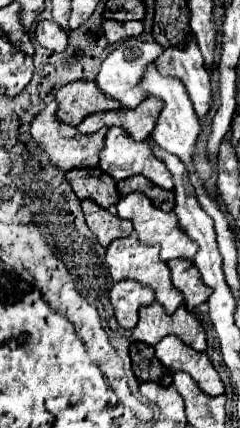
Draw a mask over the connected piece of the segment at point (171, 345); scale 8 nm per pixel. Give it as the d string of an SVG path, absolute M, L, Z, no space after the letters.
M165 336L161 342L155 344L155 356L163 366L171 372L187 372L197 382L197 386L207 396L223 394L223 382L217 376L213 364L209 362L205 352L195 352L193 348L185 346L177 336Z

